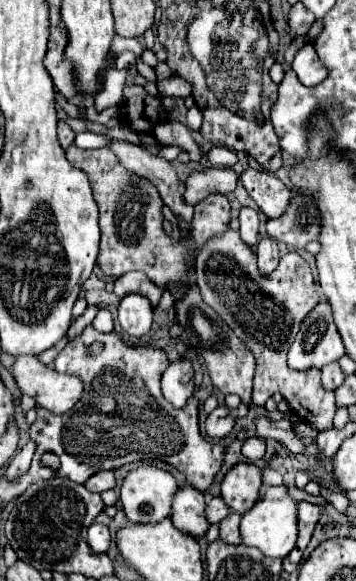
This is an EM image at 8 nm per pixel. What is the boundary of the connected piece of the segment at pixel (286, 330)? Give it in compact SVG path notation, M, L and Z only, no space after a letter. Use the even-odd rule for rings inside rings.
M229 227L221 237L213 237L205 249L199 249L195 257L195 273L203 301L221 315L221 319L233 329L233 333L237 333L237 337L241 337L241 341L245 341L257 359L251 399L253 405L264 407L271 391L279 391L301 421L315 425L319 431L333 427L335 391L323 389L321 371L293 371L287 365L287 351L303 319L321 301L307 261L291 251L281 257L273 273L265 275L257 267L255 253L239 239L239 229Z

